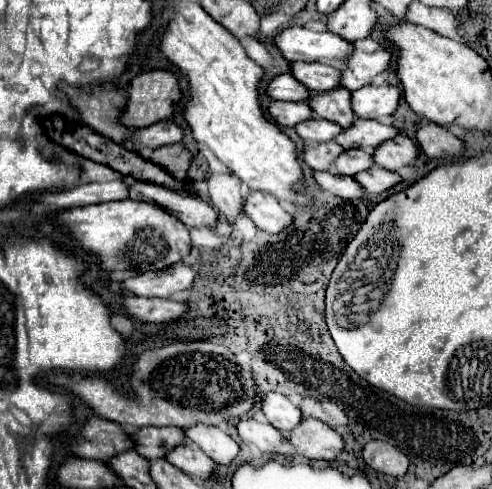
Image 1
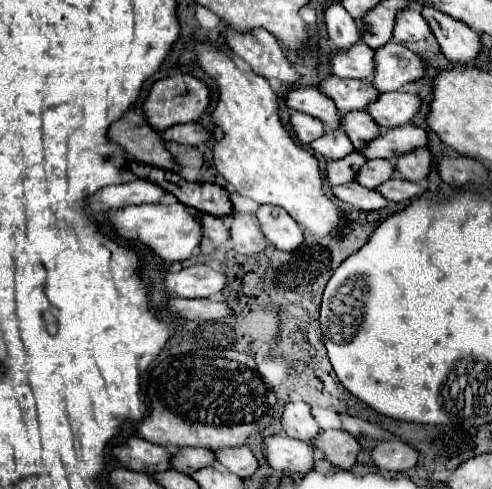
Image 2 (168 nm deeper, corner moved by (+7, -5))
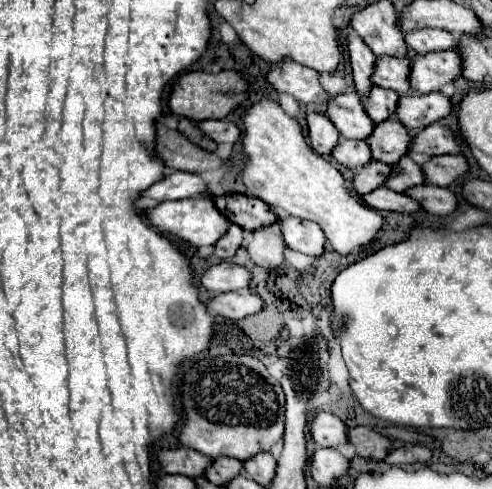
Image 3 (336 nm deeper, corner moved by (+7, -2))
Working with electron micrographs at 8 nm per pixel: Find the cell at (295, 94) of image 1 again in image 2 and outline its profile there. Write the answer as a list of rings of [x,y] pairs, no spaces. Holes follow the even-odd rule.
[[[293,88],[285,94],[285,104],[291,110],[305,112],[313,118],[319,118],[321,122],[331,124],[333,128],[339,128],[339,110],[333,106],[333,100],[321,94],[315,88]]]

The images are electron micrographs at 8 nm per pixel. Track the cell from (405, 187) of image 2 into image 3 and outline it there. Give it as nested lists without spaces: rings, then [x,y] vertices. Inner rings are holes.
[[[425,183],[421,187],[409,189],[405,195],[417,199],[423,205],[423,209],[427,213],[433,213],[433,215],[451,215],[457,209],[455,193],[445,189],[445,187]]]

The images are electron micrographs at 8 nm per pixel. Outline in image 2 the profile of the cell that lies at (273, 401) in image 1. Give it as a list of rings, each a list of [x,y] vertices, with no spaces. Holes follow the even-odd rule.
[[[301,400],[285,404],[281,412],[281,430],[287,436],[303,442],[311,442],[321,432],[321,428],[311,416],[311,408]]]

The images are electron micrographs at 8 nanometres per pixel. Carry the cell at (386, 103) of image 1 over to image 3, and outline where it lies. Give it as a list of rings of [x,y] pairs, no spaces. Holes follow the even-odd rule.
[[[443,93],[405,95],[405,97],[399,97],[397,119],[409,131],[419,131],[419,129],[447,117],[451,113],[451,109],[453,109],[451,99]]]

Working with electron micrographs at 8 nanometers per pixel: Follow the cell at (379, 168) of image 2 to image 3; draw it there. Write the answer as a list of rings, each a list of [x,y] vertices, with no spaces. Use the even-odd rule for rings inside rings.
[[[403,157],[395,167],[393,167],[393,175],[387,179],[387,187],[397,191],[397,193],[405,193],[411,187],[423,185],[425,183],[425,175],[423,175],[423,167],[417,165],[411,157]]]

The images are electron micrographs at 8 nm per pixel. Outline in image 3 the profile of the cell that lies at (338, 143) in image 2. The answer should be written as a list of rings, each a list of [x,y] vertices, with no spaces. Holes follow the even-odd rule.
[[[341,139],[333,149],[333,157],[351,171],[359,171],[361,167],[365,167],[365,163],[373,161],[369,145],[357,139]]]

